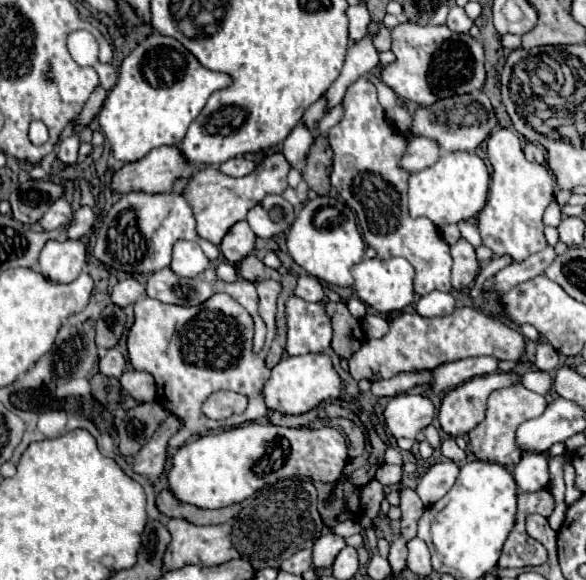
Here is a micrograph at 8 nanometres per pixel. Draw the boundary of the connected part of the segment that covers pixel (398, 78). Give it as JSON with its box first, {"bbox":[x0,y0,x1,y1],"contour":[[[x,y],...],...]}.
{"bbox":[383,22,487,106],"contour":[[[403,22],[391,30],[393,54],[397,60],[383,68],[383,84],[393,88],[399,98],[417,102],[419,106],[435,104],[443,96],[463,96],[477,92],[487,80],[485,48],[479,38],[451,32],[447,26],[421,26]]]}

